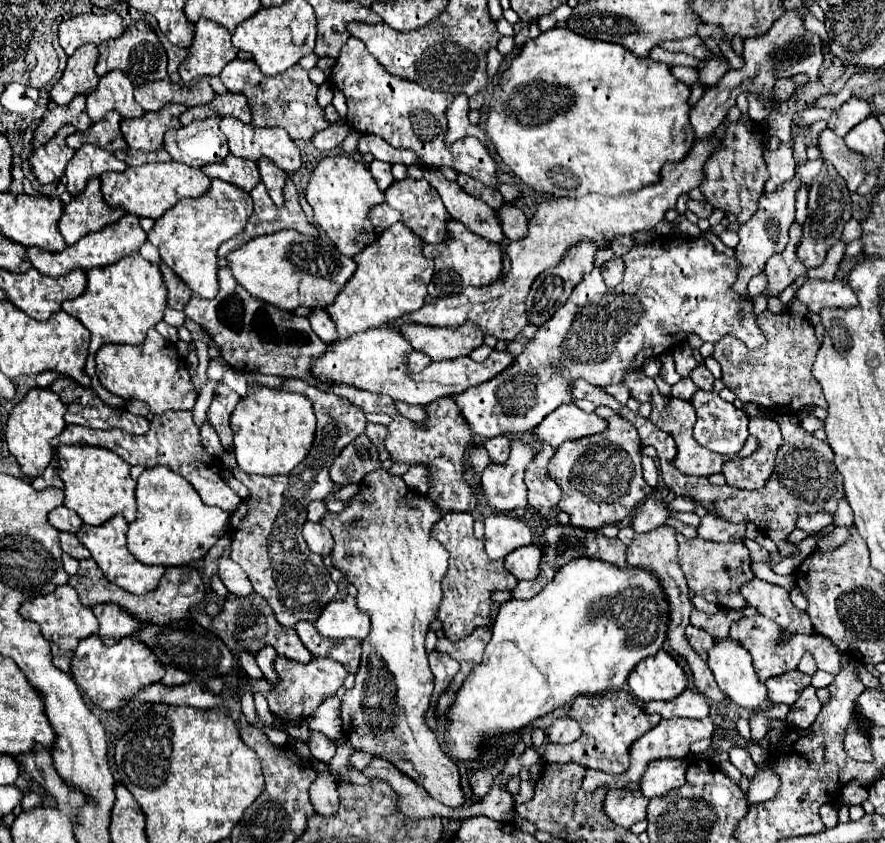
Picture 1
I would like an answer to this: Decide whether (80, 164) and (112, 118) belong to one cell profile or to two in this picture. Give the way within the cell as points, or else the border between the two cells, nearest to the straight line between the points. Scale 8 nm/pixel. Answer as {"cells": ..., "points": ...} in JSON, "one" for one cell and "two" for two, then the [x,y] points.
{"cells":"two","points":[[74,152],[83,145],[91,144],[104,149],[110,154],[114,153]]}

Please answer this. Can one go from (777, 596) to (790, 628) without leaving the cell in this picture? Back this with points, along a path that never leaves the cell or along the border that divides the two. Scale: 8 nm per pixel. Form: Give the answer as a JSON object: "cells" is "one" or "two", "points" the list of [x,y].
{"cells":"one","points":[[797,621]]}

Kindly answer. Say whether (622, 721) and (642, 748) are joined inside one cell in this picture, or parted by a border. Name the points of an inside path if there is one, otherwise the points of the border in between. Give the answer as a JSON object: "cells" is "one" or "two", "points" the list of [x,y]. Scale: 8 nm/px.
{"cells":"two","points":[[626,771],[630,765],[629,747],[632,745],[632,742],[634,740],[640,739],[641,735],[645,735],[645,733],[648,733],[658,723]]}

